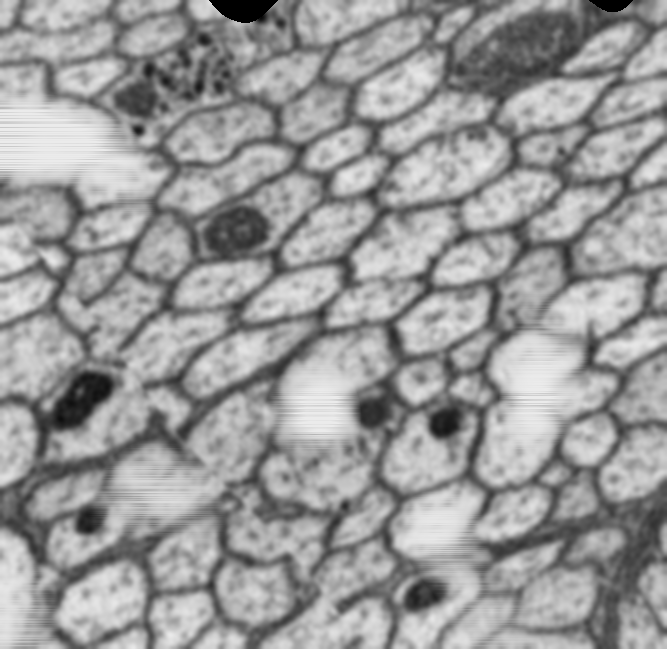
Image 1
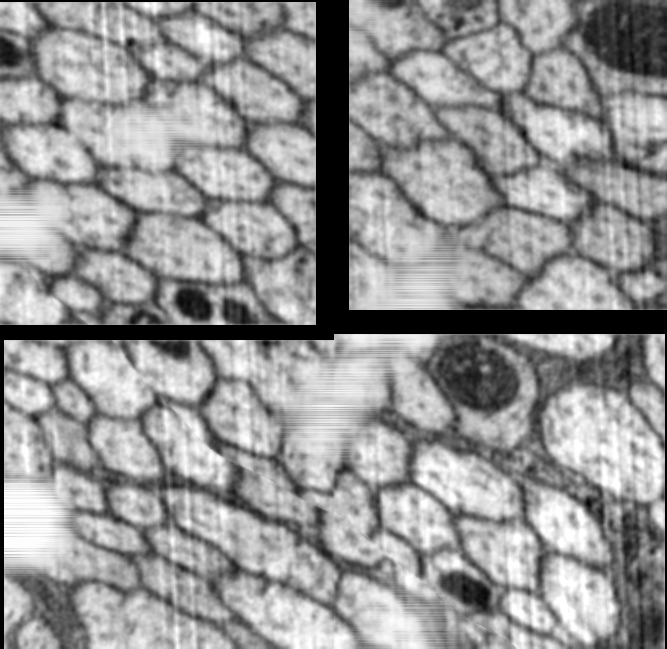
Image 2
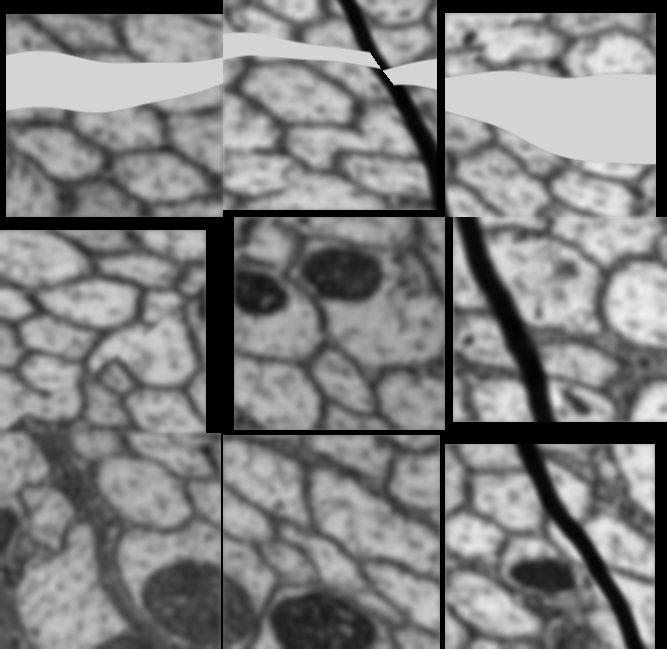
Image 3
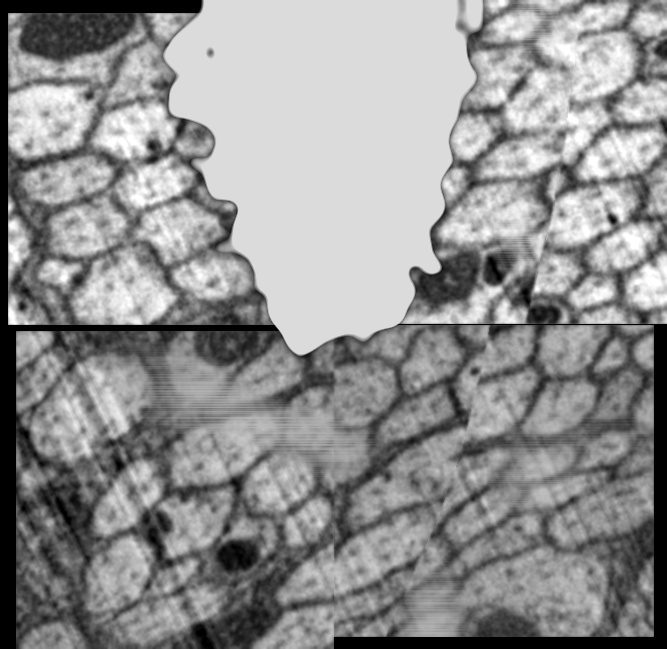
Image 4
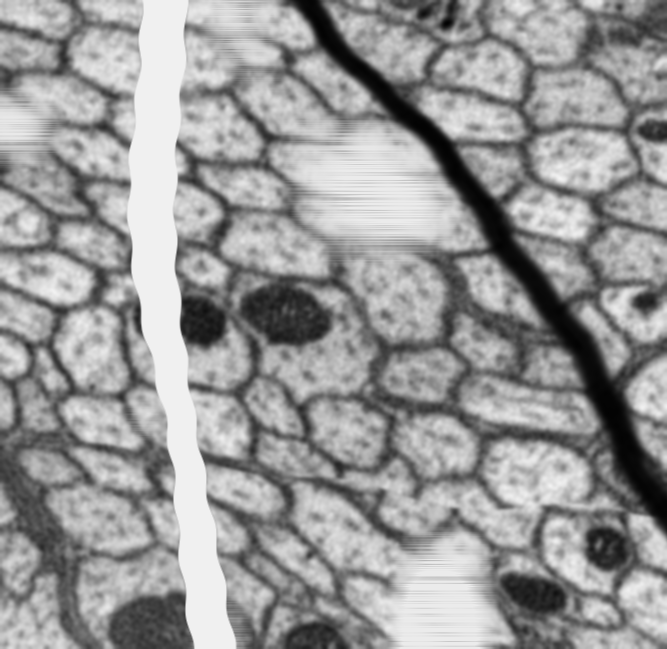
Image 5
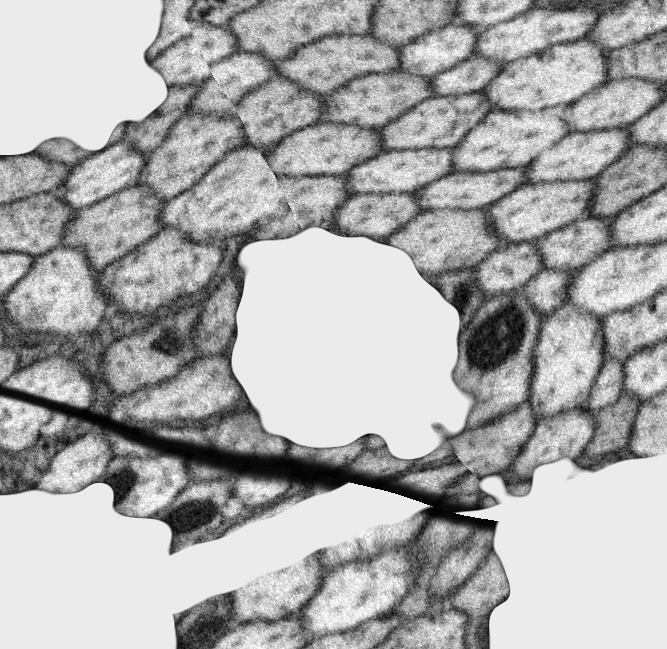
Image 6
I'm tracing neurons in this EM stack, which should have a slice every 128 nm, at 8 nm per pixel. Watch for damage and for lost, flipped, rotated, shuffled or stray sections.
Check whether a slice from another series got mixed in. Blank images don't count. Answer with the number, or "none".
none

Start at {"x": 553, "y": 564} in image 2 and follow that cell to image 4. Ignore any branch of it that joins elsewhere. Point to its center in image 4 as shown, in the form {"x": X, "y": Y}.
{"x": 115, "y": 580}

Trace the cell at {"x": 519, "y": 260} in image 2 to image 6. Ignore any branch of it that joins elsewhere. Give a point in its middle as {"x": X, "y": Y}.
{"x": 114, "y": 227}

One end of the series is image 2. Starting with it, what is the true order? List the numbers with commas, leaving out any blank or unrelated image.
2, 4, 6, 5, 3, 1

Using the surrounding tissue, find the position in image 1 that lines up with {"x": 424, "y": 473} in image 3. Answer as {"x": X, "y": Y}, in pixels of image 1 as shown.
{"x": 284, "y": 572}

